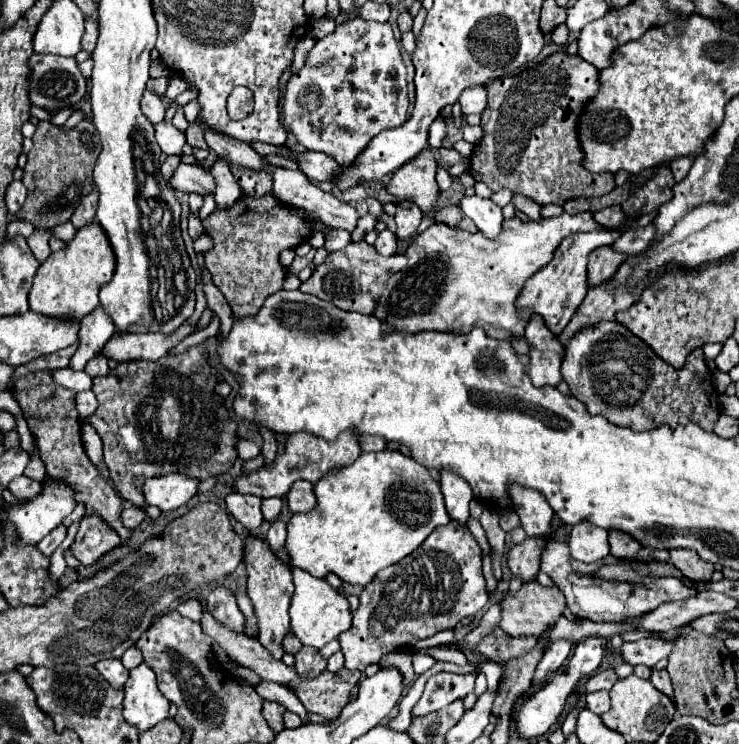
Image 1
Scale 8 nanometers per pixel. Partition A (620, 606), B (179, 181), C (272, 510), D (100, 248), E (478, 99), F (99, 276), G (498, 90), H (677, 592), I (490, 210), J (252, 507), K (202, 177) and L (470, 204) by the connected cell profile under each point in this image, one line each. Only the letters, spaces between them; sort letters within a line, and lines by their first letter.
A H
B K
C
D F
E
G
I L
J

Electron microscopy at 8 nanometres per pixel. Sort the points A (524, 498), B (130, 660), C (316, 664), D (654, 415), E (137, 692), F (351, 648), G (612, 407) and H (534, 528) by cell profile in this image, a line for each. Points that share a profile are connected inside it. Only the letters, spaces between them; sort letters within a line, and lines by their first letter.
A H
B
C
D G
E
F

